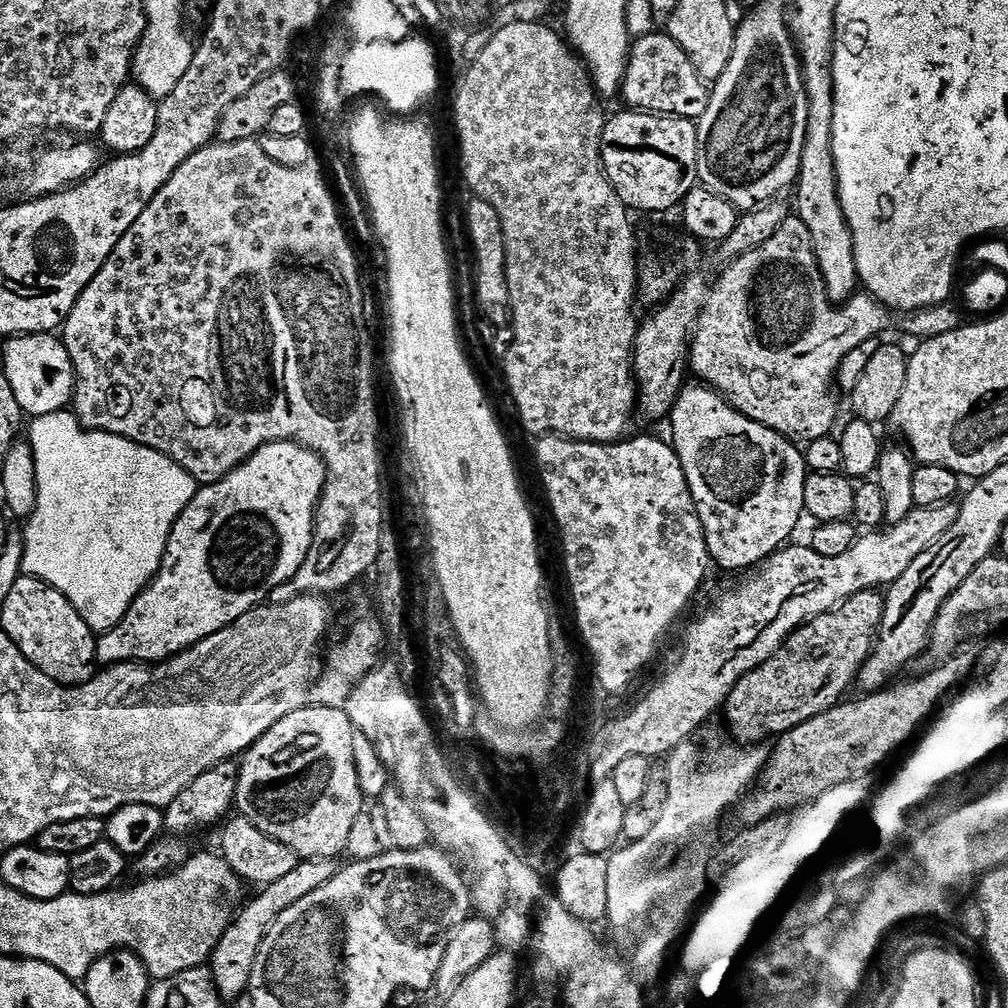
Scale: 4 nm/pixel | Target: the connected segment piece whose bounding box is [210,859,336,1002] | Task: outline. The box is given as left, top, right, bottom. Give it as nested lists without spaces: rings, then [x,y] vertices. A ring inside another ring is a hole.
[[[307,859],[299,861],[294,870],[276,882],[265,885],[256,898],[252,899],[235,915],[229,928],[219,940],[219,944],[210,957],[212,981],[220,991],[221,1001],[236,1000],[247,993],[248,983],[254,970],[254,962],[258,958],[258,950],[267,930],[275,922],[278,915],[291,904],[308,896],[310,892],[322,887],[336,873],[335,863],[329,859]]]

